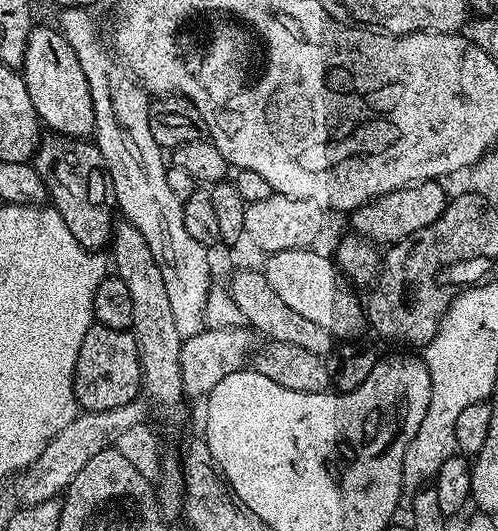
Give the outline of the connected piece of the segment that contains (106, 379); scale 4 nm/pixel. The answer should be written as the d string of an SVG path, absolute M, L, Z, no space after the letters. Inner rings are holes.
M92 323L75 366L75 400L83 411L108 411L136 402L141 395L143 369L139 360L139 346L130 330L109 329Z

